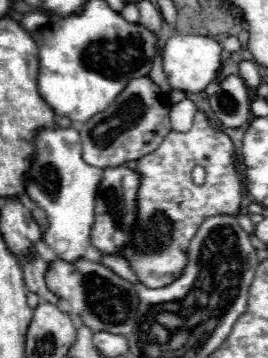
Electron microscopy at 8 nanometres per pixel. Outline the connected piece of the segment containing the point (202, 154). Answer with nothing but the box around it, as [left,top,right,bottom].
[124,112,242,288]

